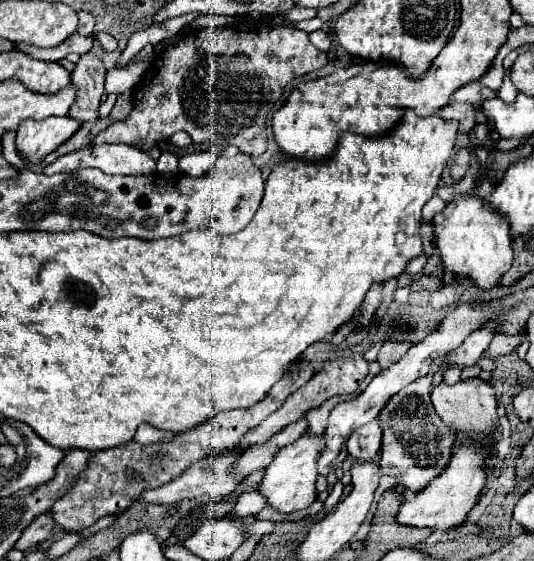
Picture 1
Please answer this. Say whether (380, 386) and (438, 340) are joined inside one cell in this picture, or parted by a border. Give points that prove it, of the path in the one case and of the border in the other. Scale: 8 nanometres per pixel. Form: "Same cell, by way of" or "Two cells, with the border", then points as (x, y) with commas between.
Same cell, by way of (411, 366)

